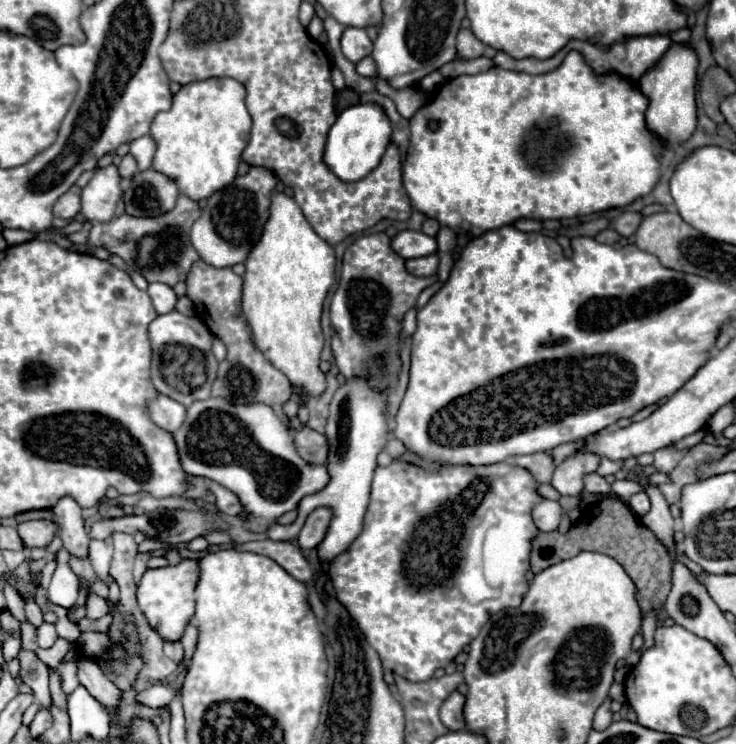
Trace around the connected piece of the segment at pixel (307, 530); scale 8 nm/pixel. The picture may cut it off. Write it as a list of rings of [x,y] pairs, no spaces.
[[[318,507],[308,515],[308,519],[306,519],[306,523],[298,535],[300,549],[316,549],[318,547],[318,543],[326,535],[330,517],[332,517],[332,513],[326,507]]]

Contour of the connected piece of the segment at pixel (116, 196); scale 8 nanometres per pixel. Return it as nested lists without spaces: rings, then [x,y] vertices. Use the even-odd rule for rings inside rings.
[[[116,165],[96,169],[90,183],[82,189],[82,215],[88,221],[108,221],[114,217],[120,199],[122,187]]]

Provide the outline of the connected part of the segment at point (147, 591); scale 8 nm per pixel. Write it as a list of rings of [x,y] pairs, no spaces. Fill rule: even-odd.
[[[184,559],[178,565],[148,569],[138,583],[138,605],[148,617],[148,623],[162,635],[162,639],[180,639],[184,627],[194,615],[194,587],[196,587],[196,561]]]

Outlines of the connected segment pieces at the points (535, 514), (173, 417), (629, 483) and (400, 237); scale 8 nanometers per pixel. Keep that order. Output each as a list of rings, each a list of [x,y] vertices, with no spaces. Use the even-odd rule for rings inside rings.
[[[544,499],[532,509],[532,521],[534,521],[534,525],[540,531],[554,531],[554,529],[558,529],[560,515],[562,515],[562,507],[558,505],[558,501]]]
[[[158,395],[156,399],[148,401],[146,411],[160,429],[170,433],[176,431],[176,427],[180,427],[186,415],[186,407],[182,403],[176,403],[174,399],[168,399],[166,395]]]
[[[624,479],[624,481],[614,481],[612,483],[612,493],[616,495],[616,497],[620,497],[622,501],[628,501],[636,491],[640,491],[642,487],[636,483],[636,481],[632,481],[632,479]]]
[[[400,231],[390,239],[390,247],[404,259],[424,257],[436,253],[436,239],[424,235],[422,231]]]

